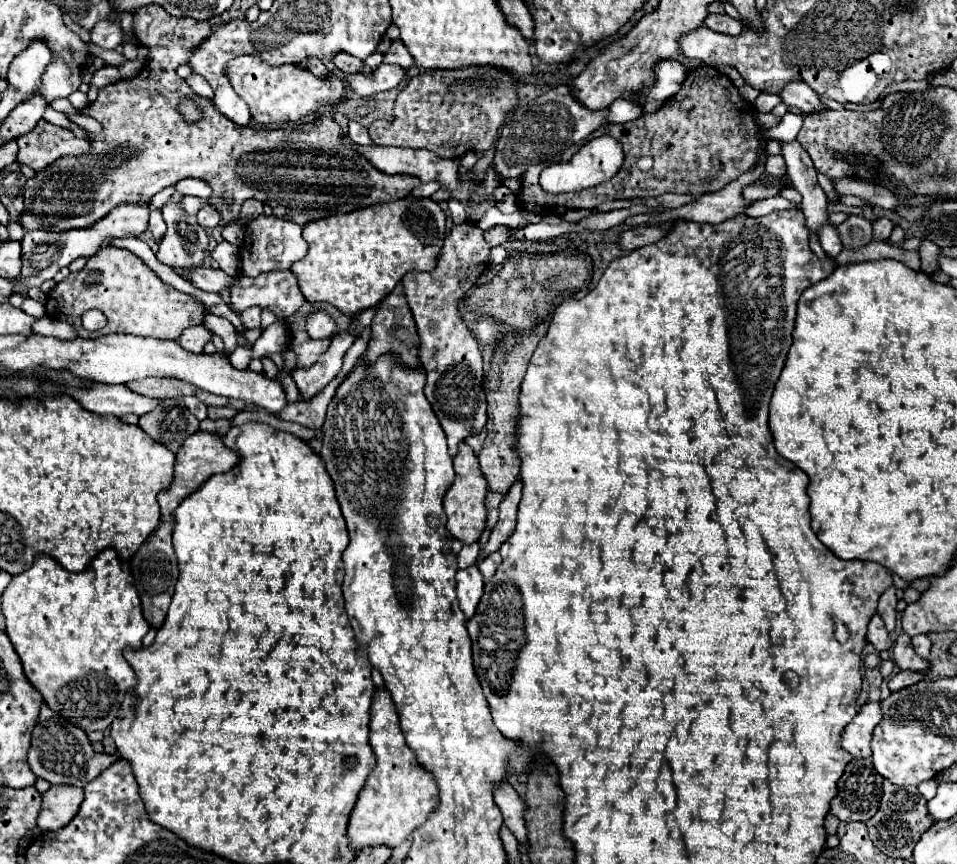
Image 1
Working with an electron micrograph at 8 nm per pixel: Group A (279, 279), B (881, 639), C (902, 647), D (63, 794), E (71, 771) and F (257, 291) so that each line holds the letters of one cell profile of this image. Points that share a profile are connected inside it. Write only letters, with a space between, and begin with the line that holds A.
A F
B
C
D
E

